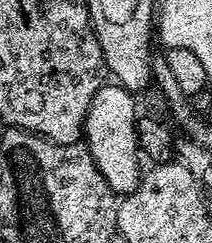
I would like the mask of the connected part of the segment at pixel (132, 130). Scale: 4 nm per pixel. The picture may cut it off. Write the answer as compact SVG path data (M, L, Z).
M107 82L100 90L96 90L96 98L92 98L92 106L88 106L86 126L84 129L84 143L89 148L104 182L116 194L133 192L138 185L138 126L136 111L134 112L135 93L129 92L117 82Z

